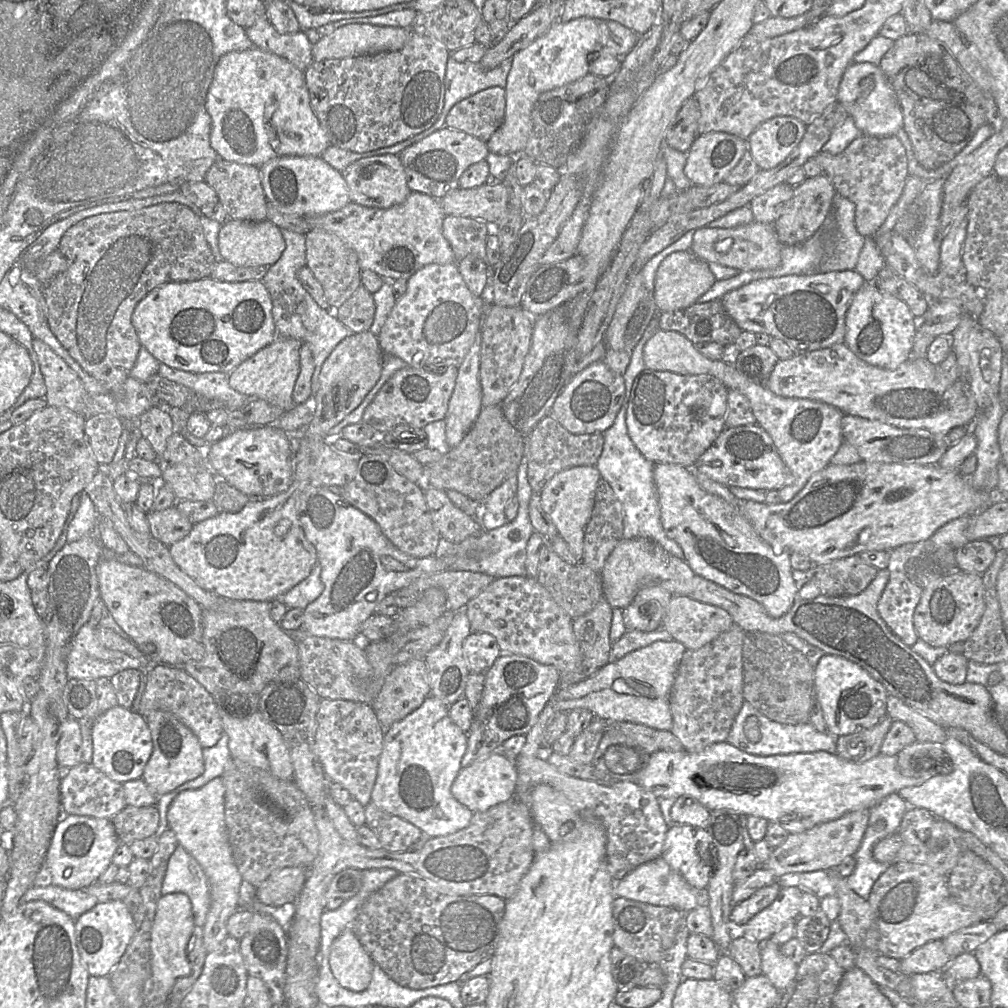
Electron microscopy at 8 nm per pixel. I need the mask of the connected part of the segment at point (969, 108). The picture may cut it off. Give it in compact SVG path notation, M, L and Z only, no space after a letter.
M911 33L903 35L899 39L895 40L894 45L888 50L888 52L882 58L880 69L890 82L903 114L903 128L908 134L914 155L922 167L926 169L936 169L945 163L952 160L972 139L976 131L986 124L986 98L979 86L971 79L971 77L962 69L958 61L947 49L947 47L938 41L933 36L929 36L927 33Z

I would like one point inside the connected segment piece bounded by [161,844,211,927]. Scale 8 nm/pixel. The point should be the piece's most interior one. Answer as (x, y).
(184, 874)

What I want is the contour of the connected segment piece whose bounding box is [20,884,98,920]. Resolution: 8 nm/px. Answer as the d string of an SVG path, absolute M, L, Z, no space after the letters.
M50 884L46 887L32 886L21 897L20 904L41 900L49 905L65 912L73 920L83 913L91 910L97 903L97 899L84 890L69 890Z

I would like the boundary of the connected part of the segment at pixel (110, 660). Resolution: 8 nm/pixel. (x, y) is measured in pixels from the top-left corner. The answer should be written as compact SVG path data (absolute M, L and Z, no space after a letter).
M88 621L74 637L67 656L66 673L68 679L111 678L127 670L145 670L142 664L131 656L105 648L96 635L93 621Z

